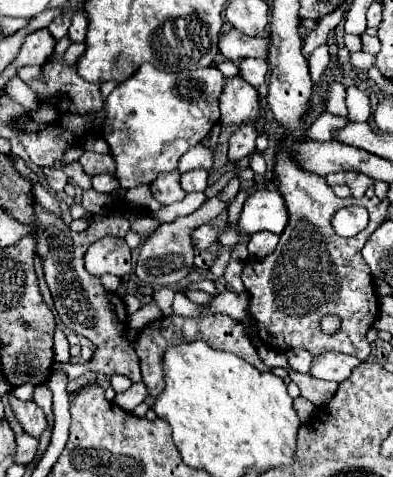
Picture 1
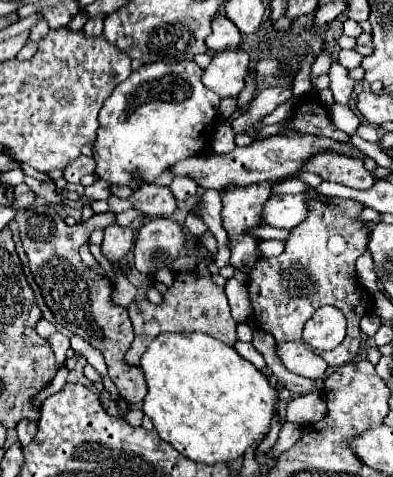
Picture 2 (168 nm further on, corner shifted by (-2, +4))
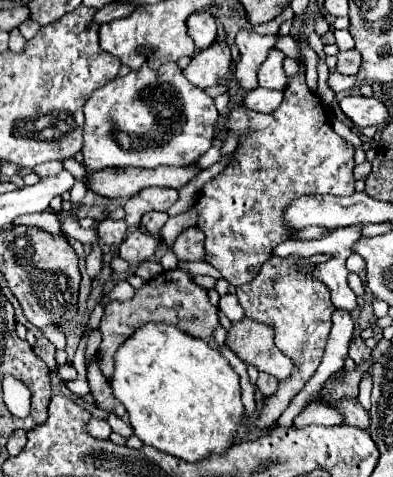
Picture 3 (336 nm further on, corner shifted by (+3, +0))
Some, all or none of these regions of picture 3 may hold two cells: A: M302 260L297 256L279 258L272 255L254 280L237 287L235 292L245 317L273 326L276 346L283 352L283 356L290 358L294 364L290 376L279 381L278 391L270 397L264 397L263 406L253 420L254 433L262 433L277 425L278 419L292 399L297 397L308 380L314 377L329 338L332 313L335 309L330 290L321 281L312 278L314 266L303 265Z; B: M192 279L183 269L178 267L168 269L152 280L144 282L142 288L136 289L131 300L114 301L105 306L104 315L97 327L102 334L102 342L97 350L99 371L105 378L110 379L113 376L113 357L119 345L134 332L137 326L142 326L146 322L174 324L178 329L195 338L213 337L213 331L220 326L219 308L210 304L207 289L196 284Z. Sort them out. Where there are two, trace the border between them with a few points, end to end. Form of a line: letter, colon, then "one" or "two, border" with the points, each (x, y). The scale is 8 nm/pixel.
A: one
B: one

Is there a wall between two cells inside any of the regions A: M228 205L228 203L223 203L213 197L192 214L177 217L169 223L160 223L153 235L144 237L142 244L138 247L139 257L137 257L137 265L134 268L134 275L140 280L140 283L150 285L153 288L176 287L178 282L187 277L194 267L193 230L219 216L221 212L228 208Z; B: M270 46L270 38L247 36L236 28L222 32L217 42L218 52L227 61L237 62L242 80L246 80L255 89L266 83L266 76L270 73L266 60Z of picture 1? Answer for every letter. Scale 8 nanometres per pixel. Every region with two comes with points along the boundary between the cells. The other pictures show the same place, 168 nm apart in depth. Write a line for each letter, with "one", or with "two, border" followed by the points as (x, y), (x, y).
A: one
B: two, border (265, 59), (247, 56), (237, 62)

